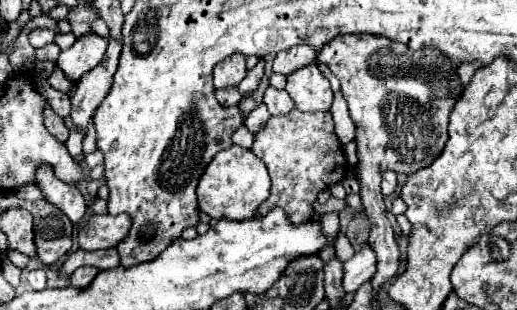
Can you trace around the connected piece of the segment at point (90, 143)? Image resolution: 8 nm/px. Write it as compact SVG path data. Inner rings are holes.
M93 118L90 120L87 129L87 135L83 141L83 151L78 157L74 157L74 163L82 163L85 156L89 153L93 153L97 149L96 147L96 132L93 125Z

